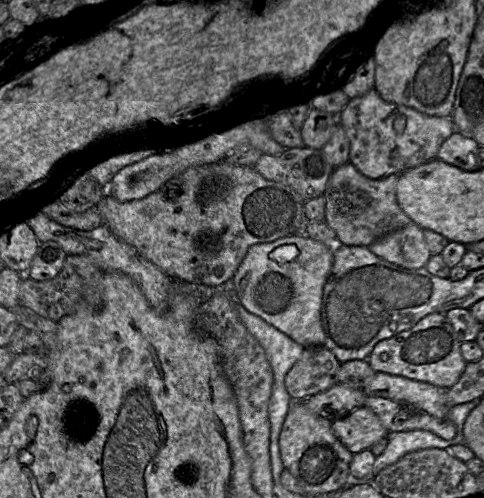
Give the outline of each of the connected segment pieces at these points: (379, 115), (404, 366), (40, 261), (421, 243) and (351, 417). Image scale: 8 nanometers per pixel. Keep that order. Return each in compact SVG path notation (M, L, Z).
M373 88L363 96L350 99L338 115L339 124L350 140L350 161L363 175L371 179L385 178L437 159L442 143L457 131L450 117L436 117L423 114L413 108L385 101Z
M432 313L422 318L412 328L405 330L389 339L378 342L367 361L375 372L402 376L449 389L457 383L467 364L460 351L461 343L462 342L458 339L452 325L447 319L446 314Z
M41 242L25 276L36 281L50 280L61 271L66 256L57 242Z
M414 223L384 235L367 248L383 260L408 269L426 267L432 255L423 229Z
M359 407L343 418L332 421L331 429L337 439L352 454L370 449L389 431L368 407Z

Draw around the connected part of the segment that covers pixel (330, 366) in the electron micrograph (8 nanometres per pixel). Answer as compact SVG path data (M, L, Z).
M326 347L305 348L301 358L285 376L285 387L293 401L324 392L338 383L341 363Z

